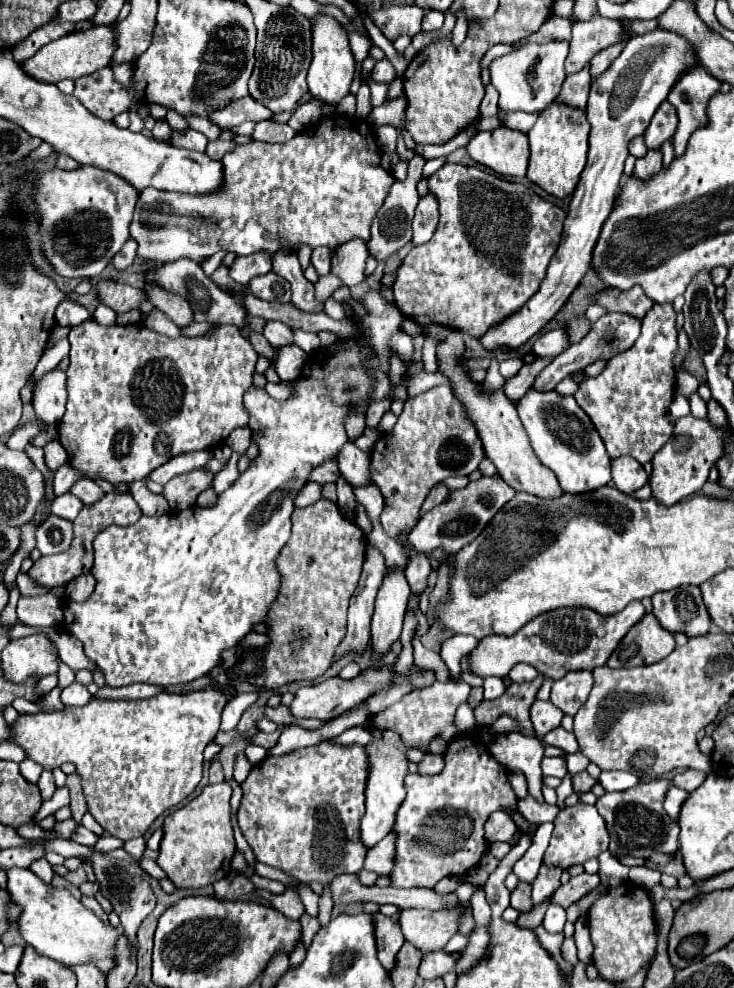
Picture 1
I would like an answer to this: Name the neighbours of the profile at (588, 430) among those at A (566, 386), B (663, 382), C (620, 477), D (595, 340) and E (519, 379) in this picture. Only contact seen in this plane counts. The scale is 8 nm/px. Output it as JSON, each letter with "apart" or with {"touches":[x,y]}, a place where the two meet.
{"A":{"touches":[561,394]},"B":{"touches":[594,426]},"C":{"touches":[610,470]},"D":{"touches":[541,389]},"E":{"touches":[524,394]}}

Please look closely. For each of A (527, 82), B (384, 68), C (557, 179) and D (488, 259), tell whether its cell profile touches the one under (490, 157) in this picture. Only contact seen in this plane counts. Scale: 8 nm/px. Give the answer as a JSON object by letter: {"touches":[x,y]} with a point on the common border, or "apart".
{"A":"apart","B":"apart","C":{"touches":[529,155]},"D":{"touches":[510,178]}}

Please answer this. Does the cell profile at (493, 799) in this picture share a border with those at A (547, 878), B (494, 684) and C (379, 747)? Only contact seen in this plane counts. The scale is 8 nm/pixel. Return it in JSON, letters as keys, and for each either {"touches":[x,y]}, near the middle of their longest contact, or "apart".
{"A":"apart","B":"apart","C":{"touches":[402,801]}}

